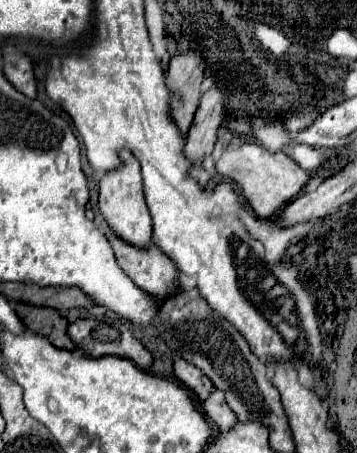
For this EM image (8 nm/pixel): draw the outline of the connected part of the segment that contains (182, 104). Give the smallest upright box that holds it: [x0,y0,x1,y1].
[168,52,204,136]

